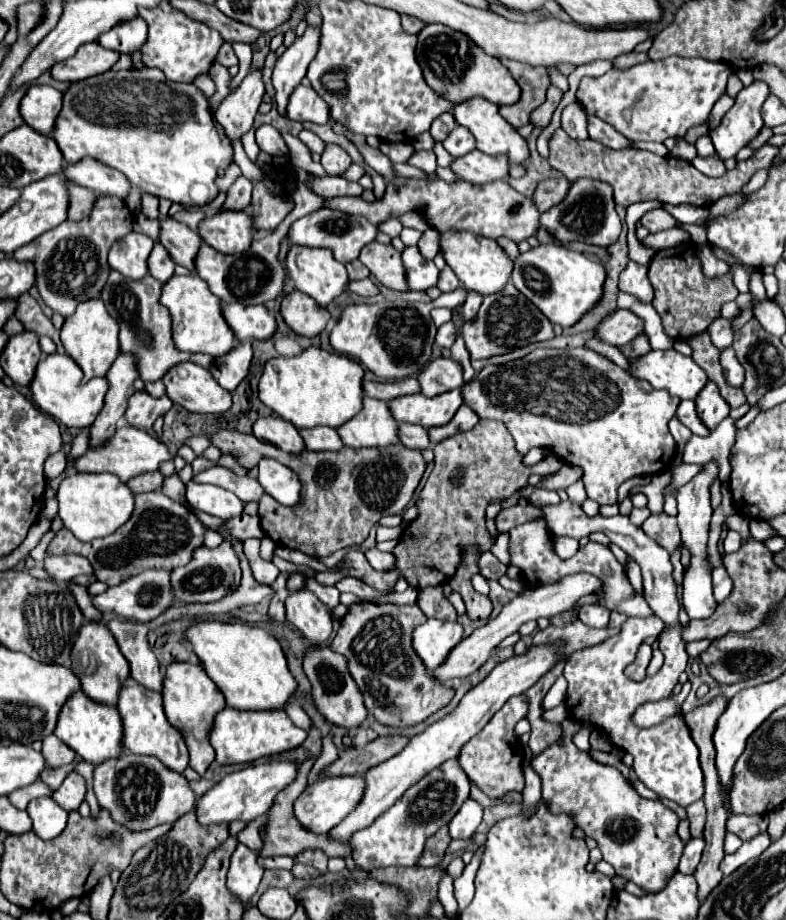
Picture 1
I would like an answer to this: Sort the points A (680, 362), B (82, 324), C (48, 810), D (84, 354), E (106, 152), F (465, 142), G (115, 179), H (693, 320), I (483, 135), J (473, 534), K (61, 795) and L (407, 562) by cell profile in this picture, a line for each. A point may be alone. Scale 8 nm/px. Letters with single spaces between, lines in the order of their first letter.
A
B D
C
E
F
G
H
I
J L
K

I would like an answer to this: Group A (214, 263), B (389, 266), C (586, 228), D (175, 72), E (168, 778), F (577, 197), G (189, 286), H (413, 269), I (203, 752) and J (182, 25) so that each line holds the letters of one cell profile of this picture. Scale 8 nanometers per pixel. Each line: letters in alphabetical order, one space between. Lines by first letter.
A
B
C F
D J
E
G
H
I

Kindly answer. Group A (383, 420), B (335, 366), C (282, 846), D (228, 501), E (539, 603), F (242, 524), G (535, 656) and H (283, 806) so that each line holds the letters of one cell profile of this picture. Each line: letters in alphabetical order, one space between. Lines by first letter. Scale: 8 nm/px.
A
B
C H
D
E
F
G

